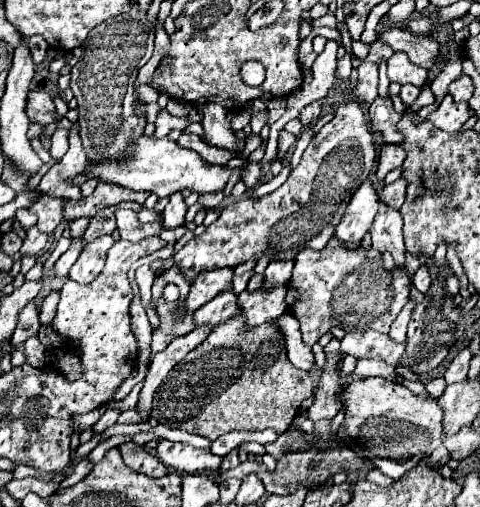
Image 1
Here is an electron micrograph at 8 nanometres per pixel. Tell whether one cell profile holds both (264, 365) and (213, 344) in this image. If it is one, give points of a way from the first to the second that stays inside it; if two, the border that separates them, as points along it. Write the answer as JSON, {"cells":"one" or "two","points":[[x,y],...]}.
{"cells":"one","points":[[245,346]]}

